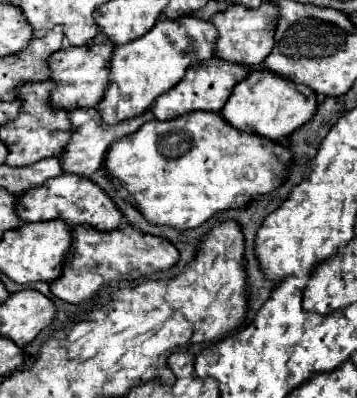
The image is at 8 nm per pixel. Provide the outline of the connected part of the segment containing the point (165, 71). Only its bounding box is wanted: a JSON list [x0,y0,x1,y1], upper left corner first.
[96,16,218,124]

